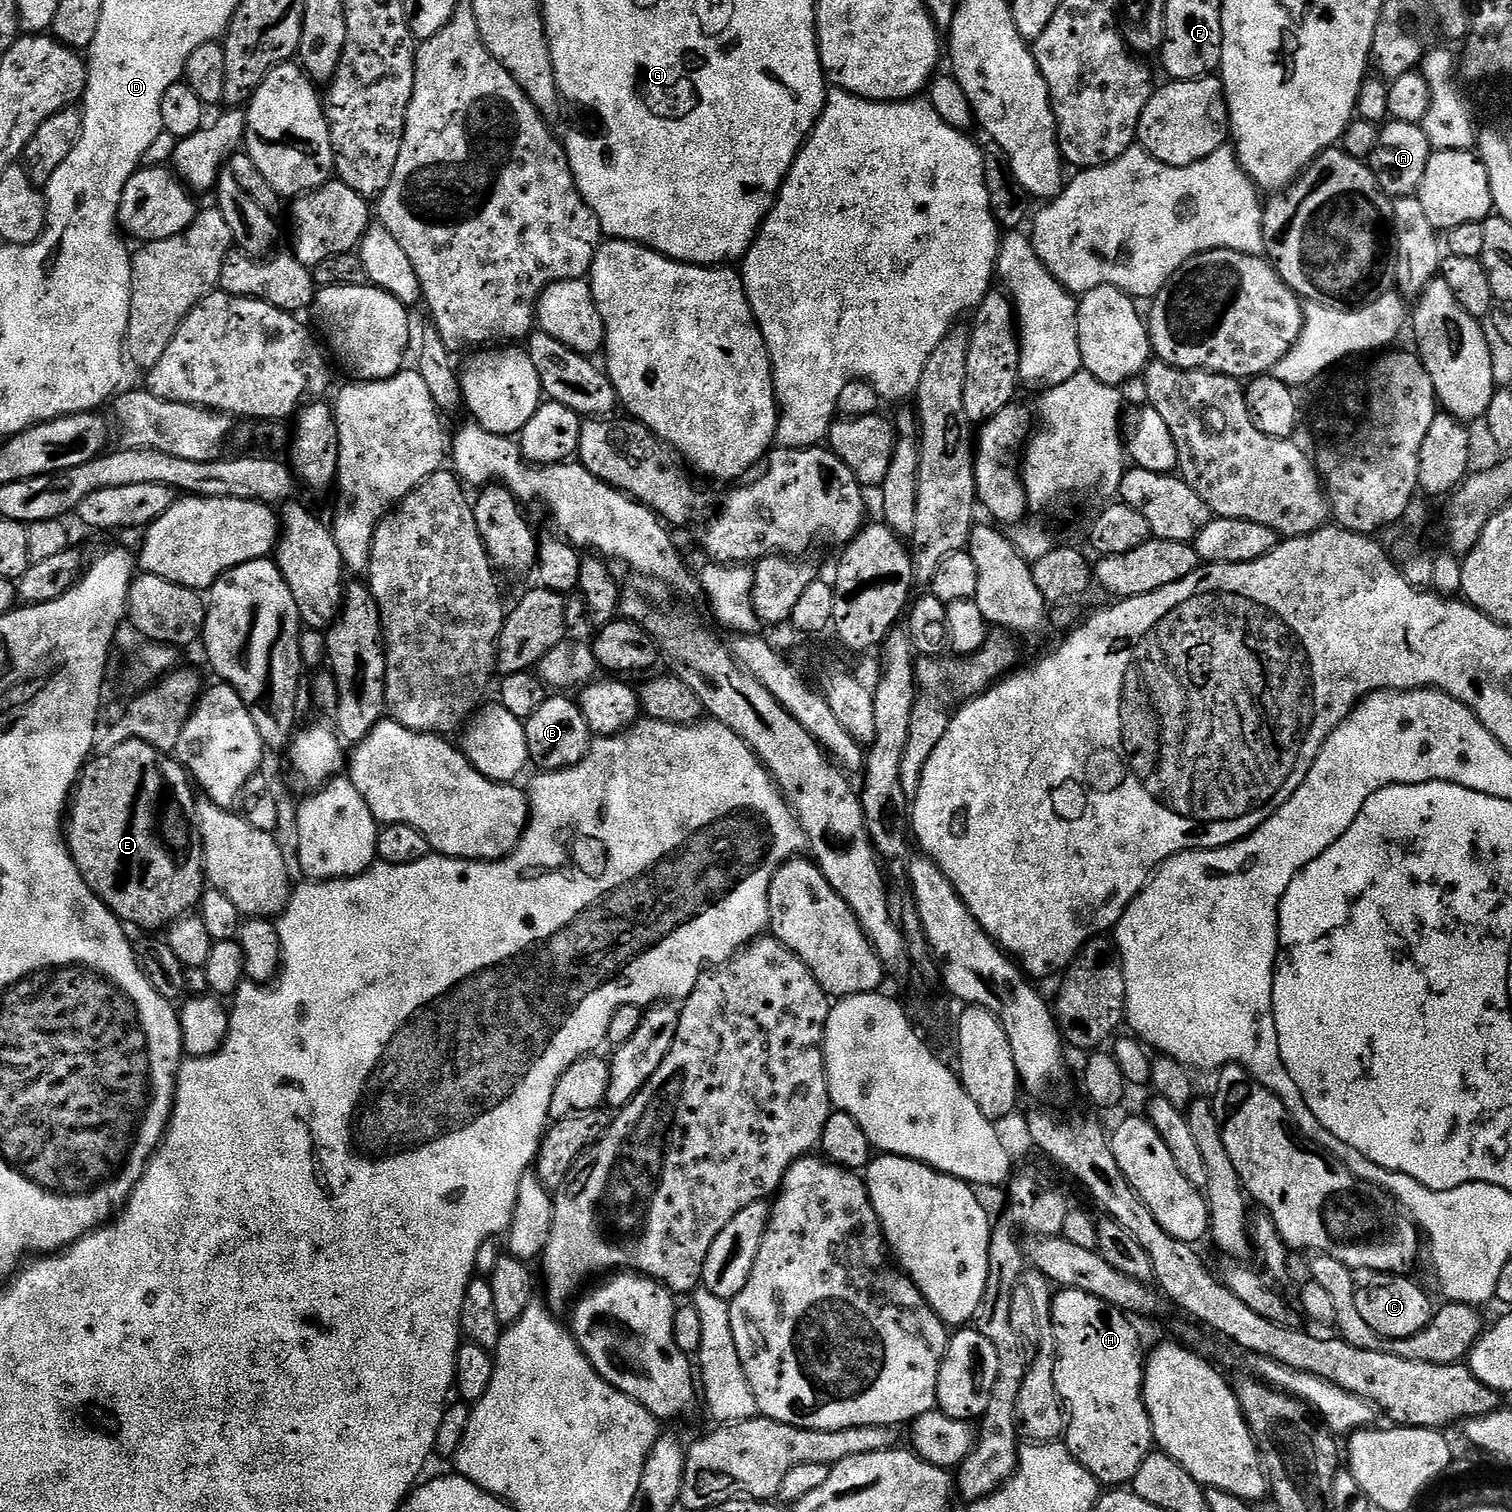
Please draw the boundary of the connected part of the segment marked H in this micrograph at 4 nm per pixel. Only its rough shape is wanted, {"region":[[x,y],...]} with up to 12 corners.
{"region":[[1082,1290],[1052,1297],[1068,1453],[1101,1486],[1154,1451],[1140,1336]]}

